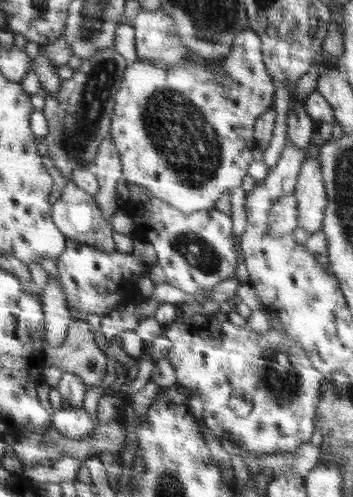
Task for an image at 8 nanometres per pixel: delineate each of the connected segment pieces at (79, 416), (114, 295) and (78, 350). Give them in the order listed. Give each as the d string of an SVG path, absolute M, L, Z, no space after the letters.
M82 407L54 410L50 420L60 434L77 441L92 434L97 426L94 425L90 416Z
M67 239L66 248L55 263L67 305L84 316L92 314L102 317L118 310L118 306L134 306L143 301L138 286L131 282L131 278L148 276L148 270L133 253L104 252L92 245Z
M71 314L70 317L64 343L46 348L45 364L79 376L85 388L91 390L91 386L100 384L107 377L108 356L98 347L88 322Z

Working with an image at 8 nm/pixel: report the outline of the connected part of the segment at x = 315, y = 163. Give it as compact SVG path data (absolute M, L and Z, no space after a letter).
M313 152L301 164L293 195L299 214L298 226L307 233L316 232L323 224L327 194L321 162Z

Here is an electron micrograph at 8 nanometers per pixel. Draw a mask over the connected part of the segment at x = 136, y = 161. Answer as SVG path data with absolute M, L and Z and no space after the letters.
M247 25L244 30L241 30L240 34L236 35L236 38L234 39L233 49L230 51L230 54L227 57L218 61L211 61L210 66L208 66L208 63L209 61L207 61L206 66L194 66L194 64L180 64L180 66L167 66L166 69L151 66L146 60L140 60L136 63L128 64L127 68L125 69L125 74L122 77L121 85L119 86L118 92L115 96L115 105L113 106L113 114L109 130L109 136L111 137L113 145L116 147L116 150L118 151L121 160L121 175L124 176L125 180L127 182L131 182L132 184L137 184L138 186L145 188L145 190L147 190L150 194L153 194L156 198L167 202L170 206L173 206L174 208L177 208L180 212L186 214L201 210L214 209L216 206L216 202L218 202L218 199L222 196L222 194L224 194L225 192L230 192L232 188L238 188L241 186L241 182L242 180L244 180L244 176L248 174L248 167L250 166L250 163L254 160L252 157L252 150L257 148L256 139L254 139L254 124L256 124L256 120L258 120L258 117L261 117L262 114L264 114L268 110L268 108L274 106L275 102L276 86L275 82L272 80L272 77L268 75L268 72L266 72L261 49L261 38L249 27L249 25Z

